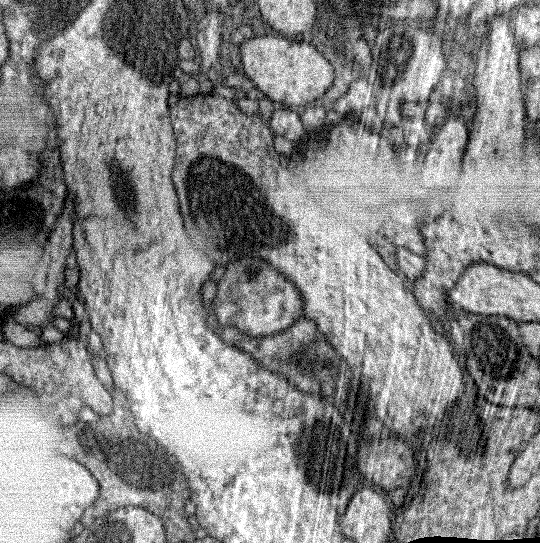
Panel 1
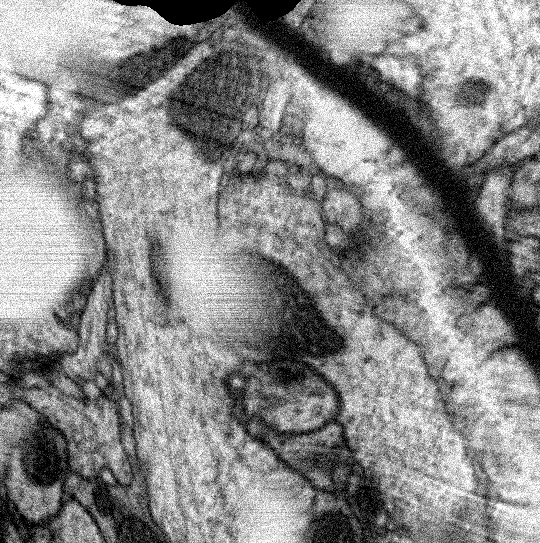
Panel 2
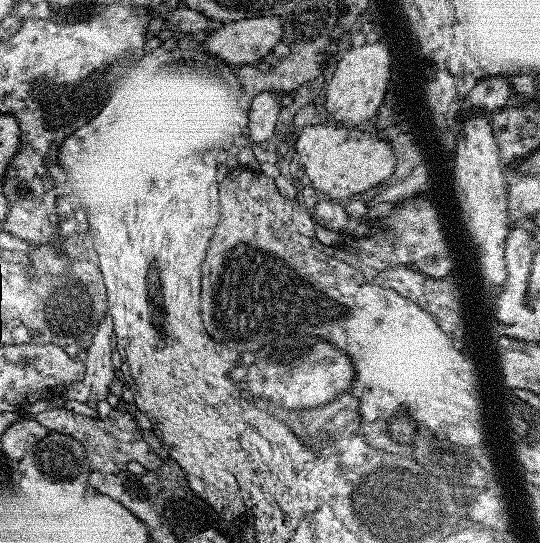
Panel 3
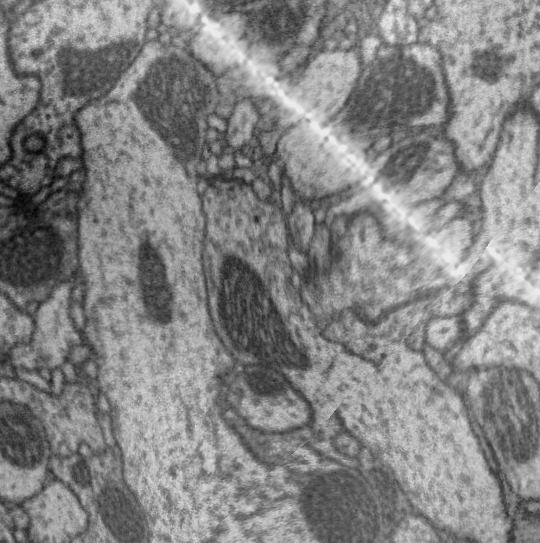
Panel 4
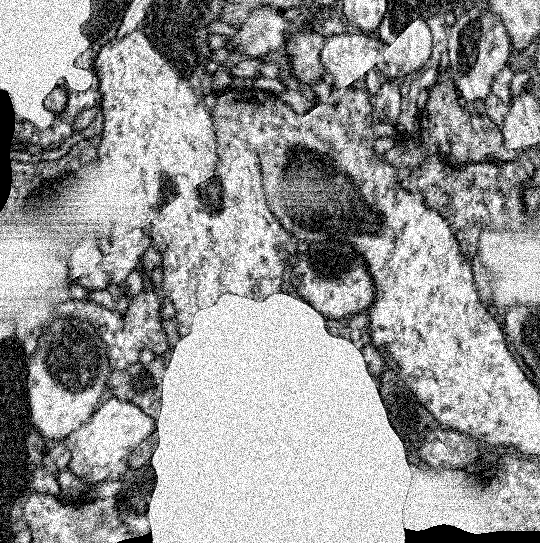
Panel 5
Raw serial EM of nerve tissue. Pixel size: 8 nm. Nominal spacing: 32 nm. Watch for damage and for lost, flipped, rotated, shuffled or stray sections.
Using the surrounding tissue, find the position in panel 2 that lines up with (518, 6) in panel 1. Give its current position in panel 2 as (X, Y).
(525, 161)

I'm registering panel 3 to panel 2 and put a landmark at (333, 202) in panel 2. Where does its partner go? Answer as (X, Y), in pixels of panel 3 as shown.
(323, 209)

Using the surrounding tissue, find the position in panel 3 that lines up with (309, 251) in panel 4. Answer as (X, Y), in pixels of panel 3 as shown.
(342, 233)

